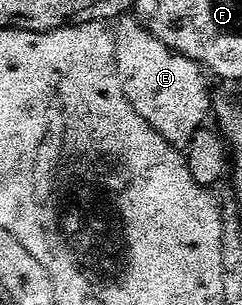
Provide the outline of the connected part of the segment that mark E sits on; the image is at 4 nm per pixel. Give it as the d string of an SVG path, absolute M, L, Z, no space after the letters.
M130 16L117 23L116 41L120 76L132 108L136 108L164 140L179 148L189 147L194 134L203 129L206 114L208 118L212 110L211 99L206 99L210 90L206 83L207 71L191 58L177 54Z

